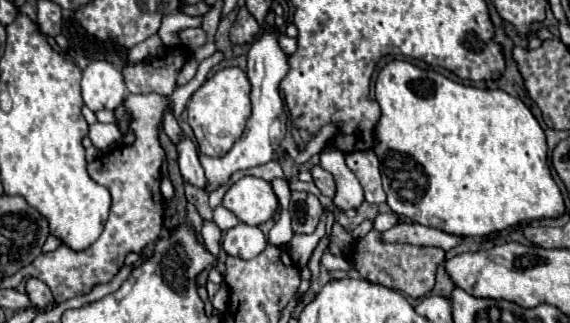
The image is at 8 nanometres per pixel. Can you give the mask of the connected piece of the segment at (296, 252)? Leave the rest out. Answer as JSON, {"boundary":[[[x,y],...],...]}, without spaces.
{"boundary":[[[324,210],[318,228],[312,232],[312,234],[296,234],[288,246],[288,252],[290,252],[290,258],[298,264],[298,266],[306,266],[316,244],[320,242],[320,238],[326,235],[326,221],[329,211]]]}

